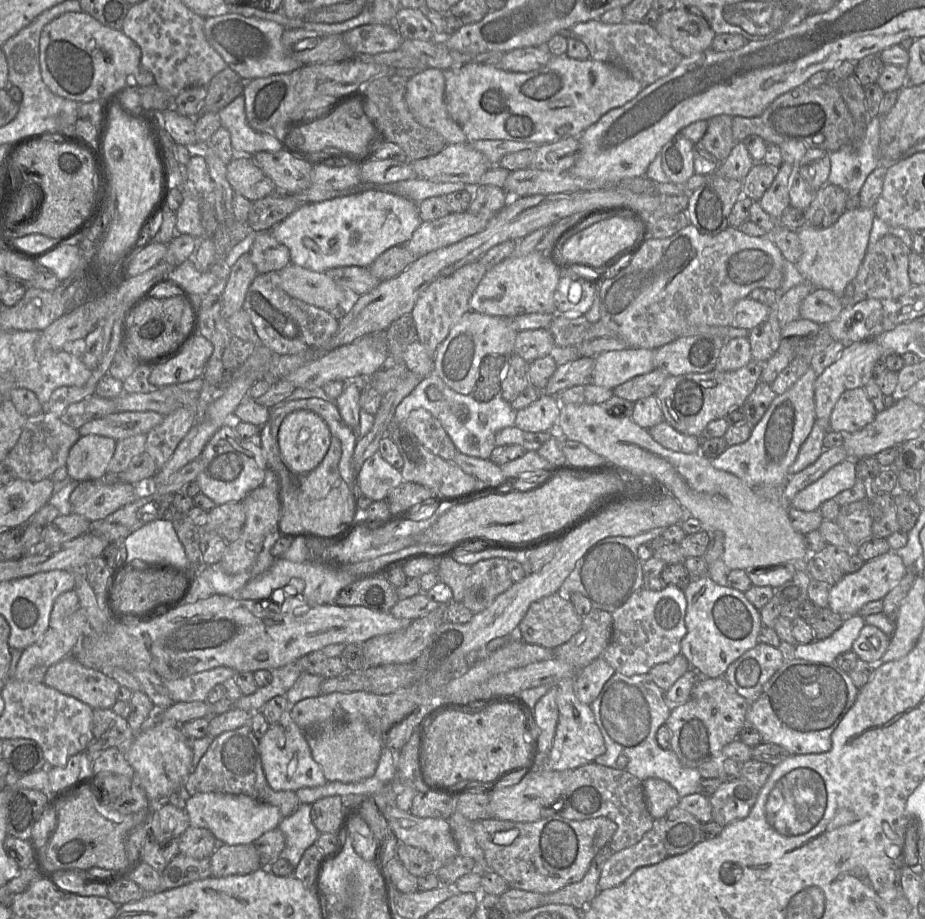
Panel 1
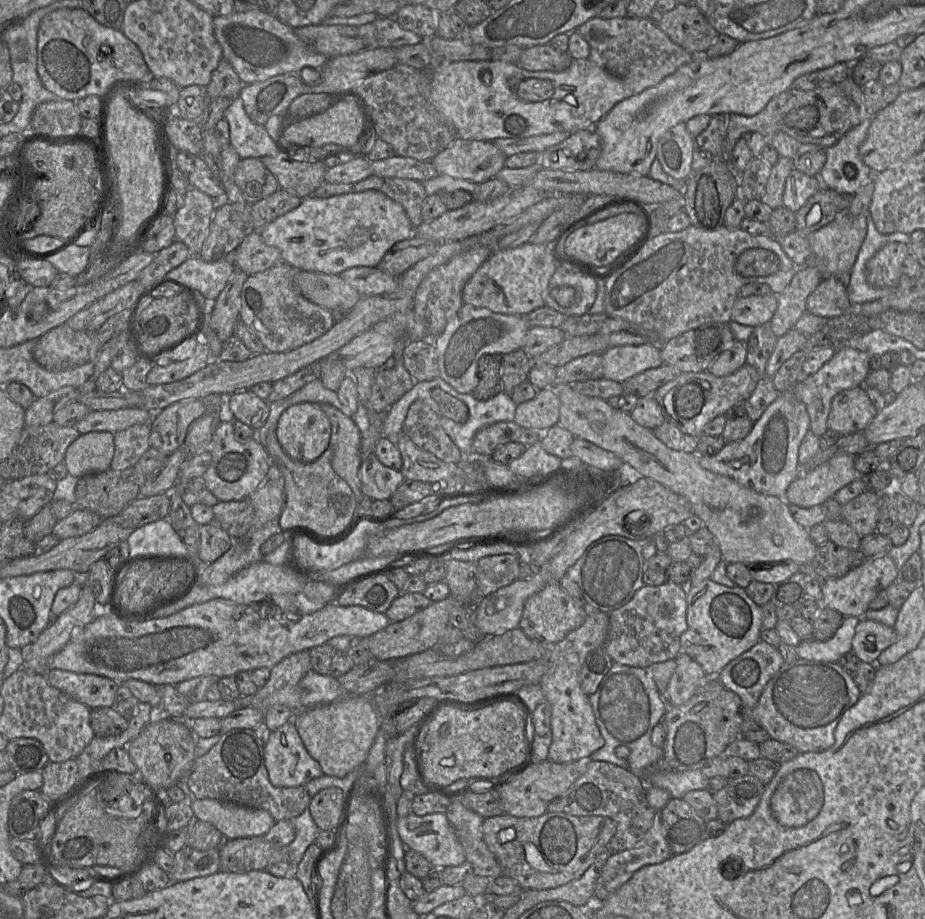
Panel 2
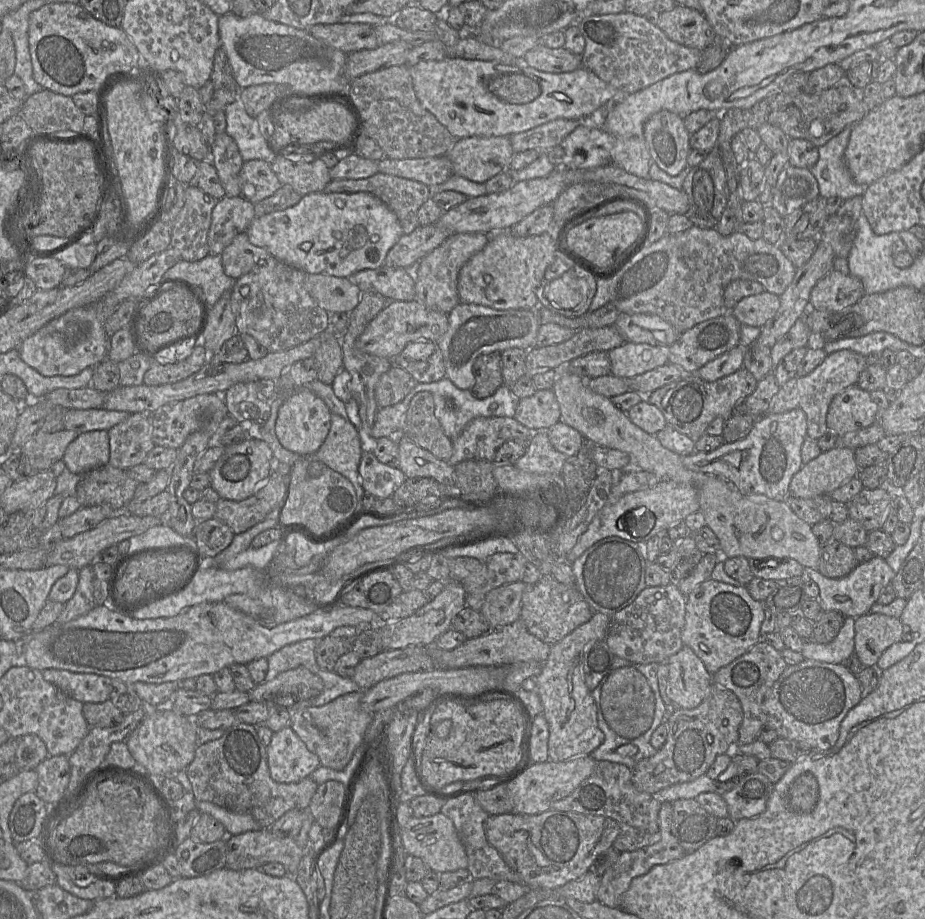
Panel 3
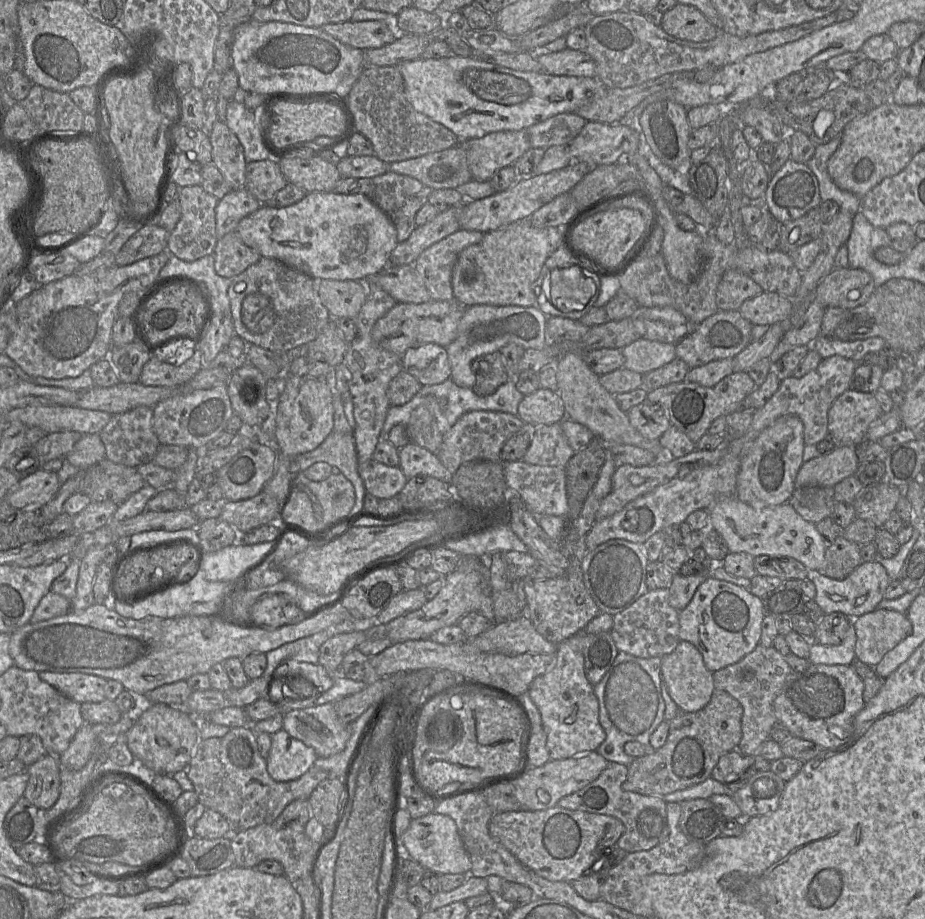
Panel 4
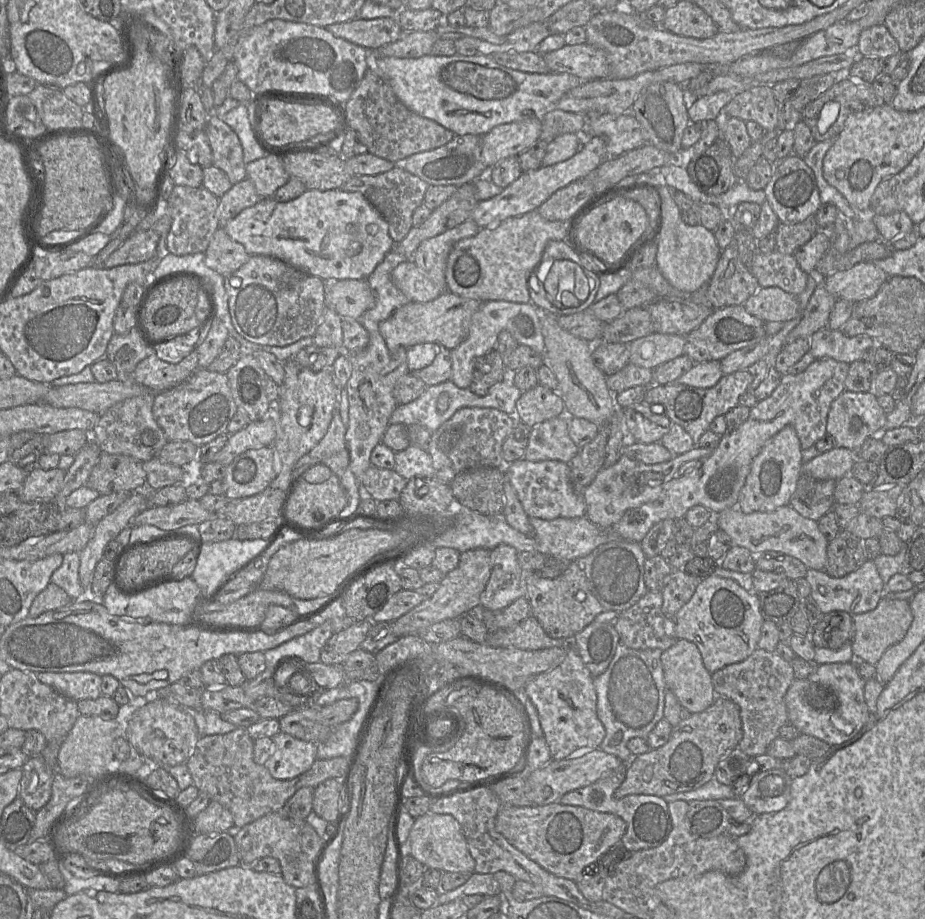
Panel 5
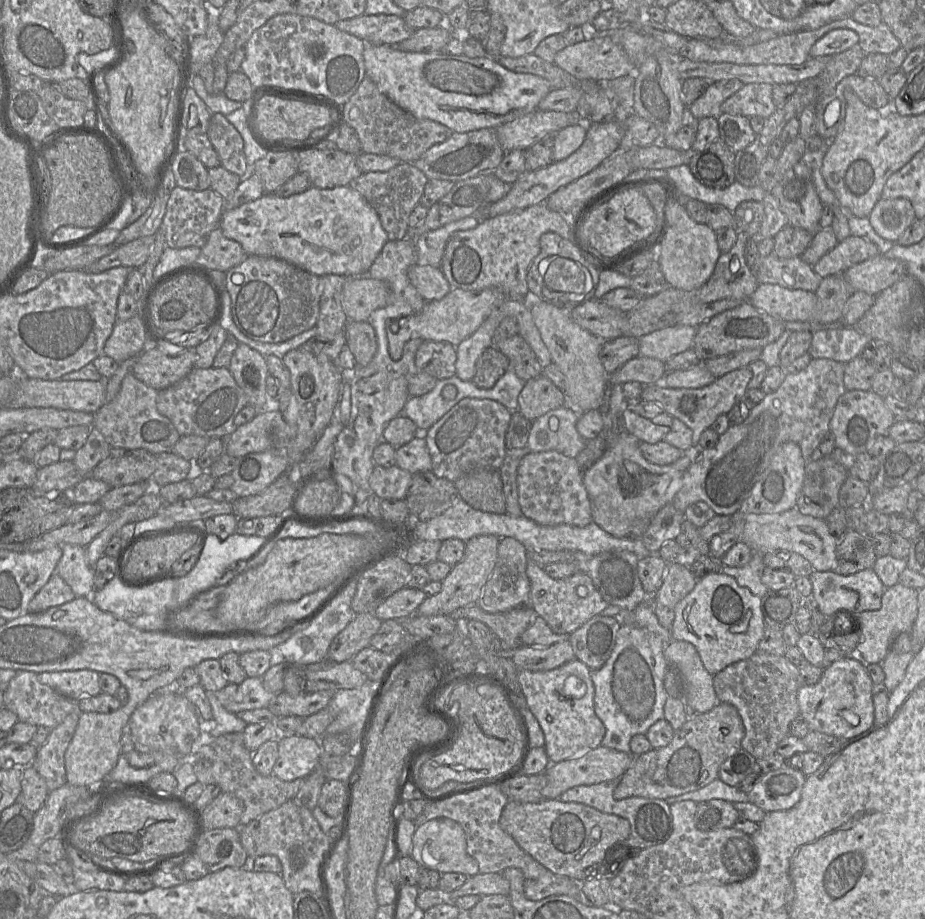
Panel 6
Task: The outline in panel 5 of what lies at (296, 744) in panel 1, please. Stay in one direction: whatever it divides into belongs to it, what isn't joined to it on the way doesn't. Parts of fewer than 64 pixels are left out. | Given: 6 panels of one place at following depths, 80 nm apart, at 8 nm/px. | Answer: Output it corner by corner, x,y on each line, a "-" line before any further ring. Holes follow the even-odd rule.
282,731
273,737
273,741
273,753
264,766
276,779
293,779
308,771
317,759
317,743

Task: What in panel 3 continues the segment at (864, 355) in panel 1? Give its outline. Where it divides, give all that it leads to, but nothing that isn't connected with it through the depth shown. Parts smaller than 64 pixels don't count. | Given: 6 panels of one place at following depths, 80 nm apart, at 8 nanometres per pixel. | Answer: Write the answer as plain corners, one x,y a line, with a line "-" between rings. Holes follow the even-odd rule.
839,350
831,354
827,354
823,362
818,365
812,372
803,377
793,377
779,386
778,392
772,397
766,414
778,414
799,408
803,410
807,419
807,437
818,440
828,430
826,425
826,415
832,399
845,390
847,387
857,384
861,372
867,367
866,357
851,351

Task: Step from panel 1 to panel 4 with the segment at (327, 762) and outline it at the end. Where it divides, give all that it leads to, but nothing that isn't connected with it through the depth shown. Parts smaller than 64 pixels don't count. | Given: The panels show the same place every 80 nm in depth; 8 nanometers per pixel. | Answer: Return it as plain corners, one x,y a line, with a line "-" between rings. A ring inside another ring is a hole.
334,703
285,713
283,729
312,747
318,757
330,757
341,752
350,737
350,724
339,719

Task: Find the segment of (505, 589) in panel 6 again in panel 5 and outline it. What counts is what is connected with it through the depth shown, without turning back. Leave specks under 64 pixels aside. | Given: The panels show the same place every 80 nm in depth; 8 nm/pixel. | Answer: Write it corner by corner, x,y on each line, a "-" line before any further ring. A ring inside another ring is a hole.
505,544
490,551
491,572
480,598
480,606
498,612
524,596
524,571
517,558
518,551

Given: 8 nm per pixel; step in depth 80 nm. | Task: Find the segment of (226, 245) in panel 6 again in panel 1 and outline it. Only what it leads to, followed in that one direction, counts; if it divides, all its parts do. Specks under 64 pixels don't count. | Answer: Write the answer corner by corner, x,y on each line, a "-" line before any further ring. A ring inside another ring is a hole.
270,232
257,235
249,255
259,274
279,271
291,263
288,247
278,242

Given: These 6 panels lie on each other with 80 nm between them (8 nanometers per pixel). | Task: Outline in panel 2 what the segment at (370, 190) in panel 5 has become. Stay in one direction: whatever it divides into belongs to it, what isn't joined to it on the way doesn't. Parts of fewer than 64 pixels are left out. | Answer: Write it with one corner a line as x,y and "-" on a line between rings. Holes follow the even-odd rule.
371,175
366,179
354,183
324,182
312,192
311,196
327,198
366,190
380,191
392,200
400,203
405,209
414,229
423,222
421,209
427,194
422,183
412,179
387,178

